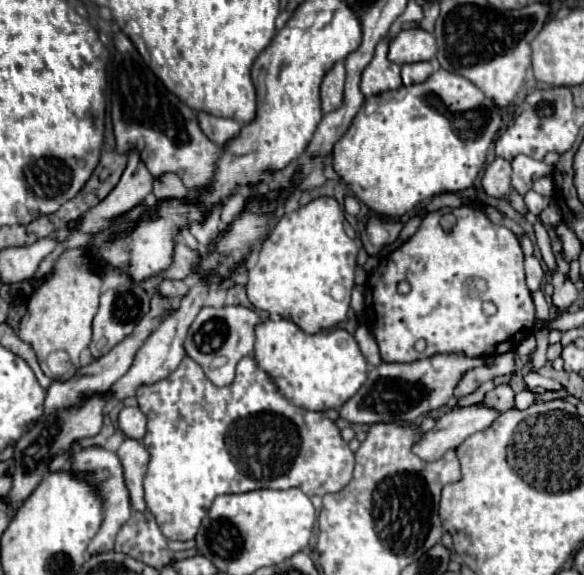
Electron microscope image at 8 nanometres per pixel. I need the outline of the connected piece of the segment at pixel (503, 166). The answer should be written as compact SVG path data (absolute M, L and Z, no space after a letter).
M497 157L493 163L489 163L483 173L481 185L487 195L507 199L507 202L520 214L528 213L523 196L511 189L511 163L509 161Z

